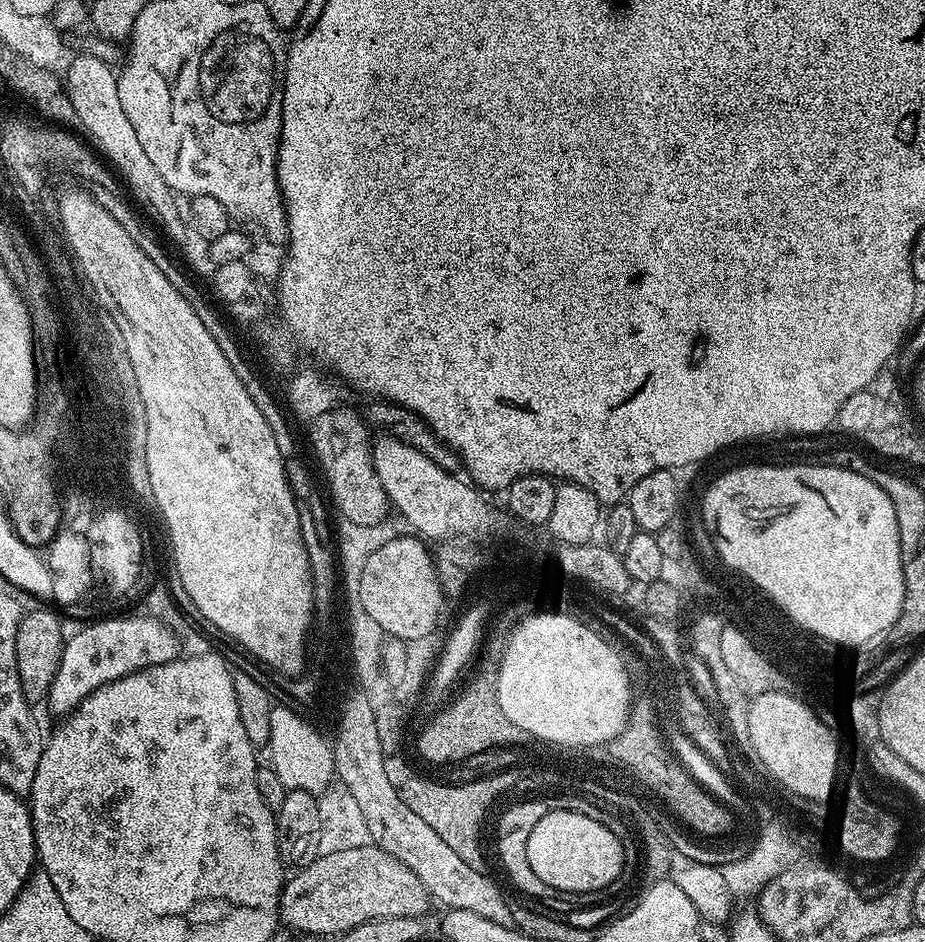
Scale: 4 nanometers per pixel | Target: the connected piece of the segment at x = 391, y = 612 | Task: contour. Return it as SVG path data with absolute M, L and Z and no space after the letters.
M401 534L374 550L362 567L360 605L374 615L389 637L397 636L401 642L421 635L422 630L430 627L434 605L440 601L440 577L427 546L419 535Z

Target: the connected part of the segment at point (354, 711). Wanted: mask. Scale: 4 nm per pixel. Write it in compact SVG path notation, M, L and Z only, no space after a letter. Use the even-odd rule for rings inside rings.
M352 696L352 700L341 699L338 706L340 717L334 720L334 726L340 730L340 740L336 740L336 764L340 764L340 776L352 784L360 808L364 808L363 831L374 834L377 848L410 866L435 903L437 900L445 909L470 910L482 914L482 918L490 918L490 922L511 925L512 904L500 893L499 886L490 877L483 876L485 873L481 869L470 866L470 862L460 864L460 860L432 836L430 822L424 824L424 820L416 820L416 816L396 800L396 792L388 788L384 768L380 768L380 744L376 744L376 728L372 728L372 712L368 712L368 704L364 704L360 696ZM344 732L352 734L350 742L342 742Z

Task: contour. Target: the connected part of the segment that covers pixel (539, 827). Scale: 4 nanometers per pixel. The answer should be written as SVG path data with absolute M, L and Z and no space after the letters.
M549 811L530 830L530 838L526 842L526 858L530 858L530 870L546 882L546 886L554 886L554 890L562 890L566 894L596 893L603 888L612 888L615 880L619 878L620 871L626 868L624 863L624 848L614 833L606 828L600 821L588 817L581 812Z

